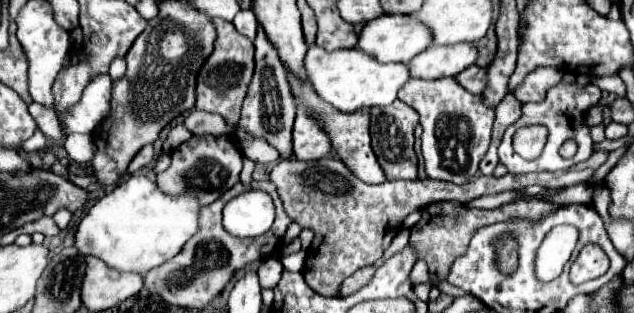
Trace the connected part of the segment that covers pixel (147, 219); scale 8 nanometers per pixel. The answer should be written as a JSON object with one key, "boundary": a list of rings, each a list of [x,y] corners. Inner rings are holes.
{"boundary":[[[132,175],[90,207],[78,225],[74,247],[82,255],[102,259],[120,273],[146,275],[174,257],[198,231],[198,211],[200,205],[194,197],[164,195],[148,177]]]}

